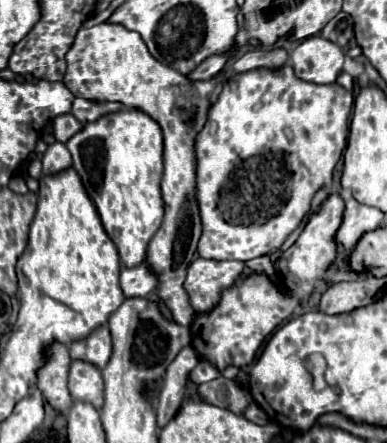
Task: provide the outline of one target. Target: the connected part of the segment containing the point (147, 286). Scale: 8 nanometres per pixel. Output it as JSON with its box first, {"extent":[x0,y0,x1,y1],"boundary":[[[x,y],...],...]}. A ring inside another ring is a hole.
{"extent":[120,260,158,298],"boundary":[[[146,260],[134,268],[122,268],[120,286],[122,286],[126,298],[148,296],[156,288],[156,284],[158,284],[156,274],[148,268]]]}

